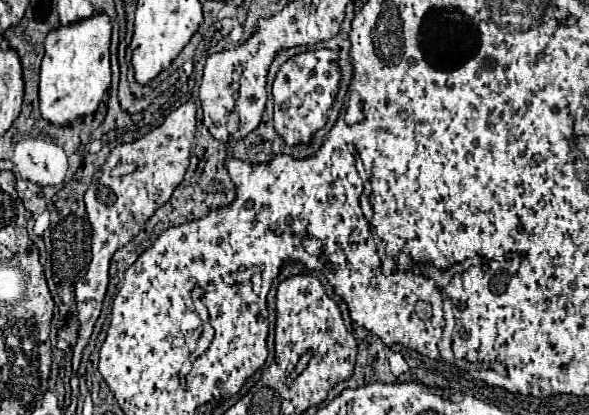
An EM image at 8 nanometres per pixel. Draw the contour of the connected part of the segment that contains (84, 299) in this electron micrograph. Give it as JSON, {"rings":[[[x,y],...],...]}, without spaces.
{"rings":[[[193,102],[181,104],[177,110],[173,110],[165,118],[161,126],[149,130],[145,136],[141,136],[135,142],[125,142],[113,148],[109,158],[103,164],[101,178],[95,180],[85,192],[87,218],[93,228],[93,250],[91,250],[93,258],[91,258],[85,278],[81,278],[75,284],[75,302],[77,302],[77,312],[79,312],[77,316],[79,338],[73,350],[73,372],[77,372],[77,366],[81,362],[81,352],[87,346],[93,326],[101,312],[101,304],[103,304],[107,280],[109,280],[109,274],[107,274],[109,260],[121,246],[125,246],[129,240],[137,236],[143,224],[153,216],[153,212],[159,206],[163,206],[171,198],[173,190],[183,180],[187,166],[189,166],[195,126],[197,126],[197,120],[195,120]]]}

